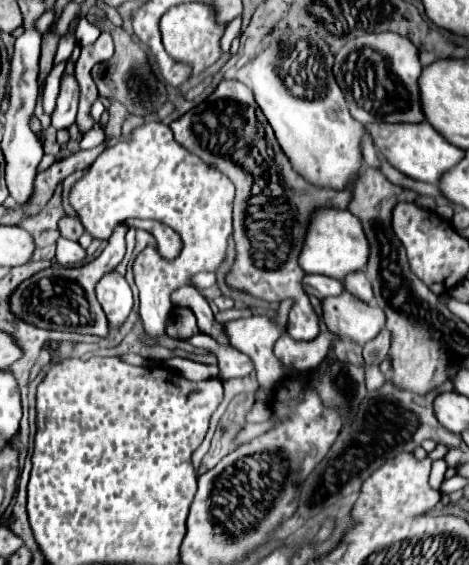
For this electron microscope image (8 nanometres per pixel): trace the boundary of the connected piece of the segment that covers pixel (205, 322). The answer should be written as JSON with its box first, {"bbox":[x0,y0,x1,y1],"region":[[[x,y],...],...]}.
{"bbox":[172,286,228,344],"region":[[[192,286],[190,288],[178,288],[172,294],[172,298],[174,298],[174,306],[176,308],[190,308],[194,312],[194,316],[198,318],[198,326],[206,334],[214,336],[220,344],[228,344],[224,334],[222,334],[222,326],[214,320],[212,310],[210,310],[206,298],[202,298],[202,294],[196,288],[192,288]]]}

